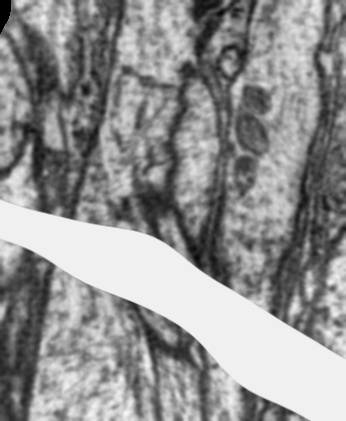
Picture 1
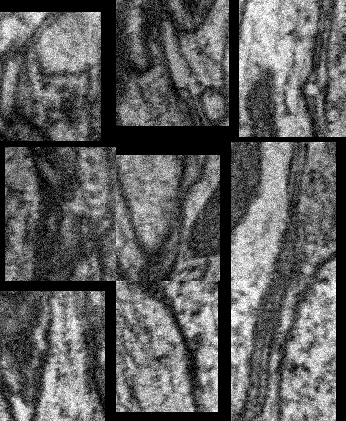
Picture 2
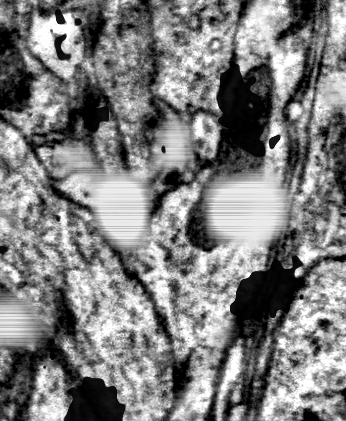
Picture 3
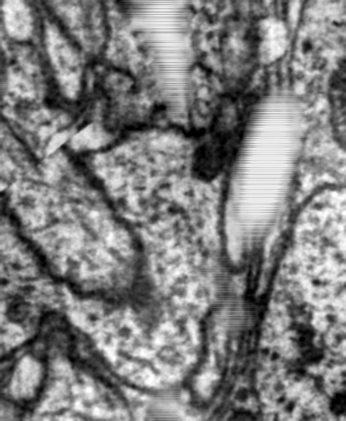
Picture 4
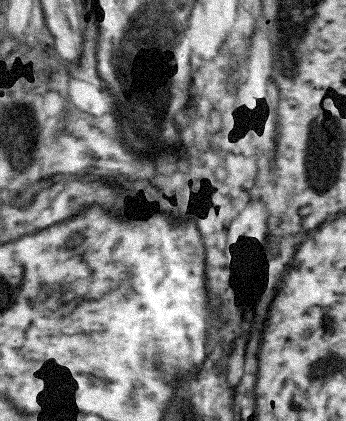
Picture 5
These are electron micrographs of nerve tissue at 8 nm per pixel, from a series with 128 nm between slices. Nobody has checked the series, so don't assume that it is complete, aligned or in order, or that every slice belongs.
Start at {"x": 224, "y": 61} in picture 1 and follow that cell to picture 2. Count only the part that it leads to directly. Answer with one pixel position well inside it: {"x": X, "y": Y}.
{"x": 214, "y": 103}

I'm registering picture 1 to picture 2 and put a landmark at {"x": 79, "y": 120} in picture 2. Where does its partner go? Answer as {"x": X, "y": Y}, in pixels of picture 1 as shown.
{"x": 106, "y": 85}

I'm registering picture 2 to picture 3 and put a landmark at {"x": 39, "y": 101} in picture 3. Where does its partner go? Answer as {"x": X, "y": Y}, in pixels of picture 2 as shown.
{"x": 28, "y": 116}

